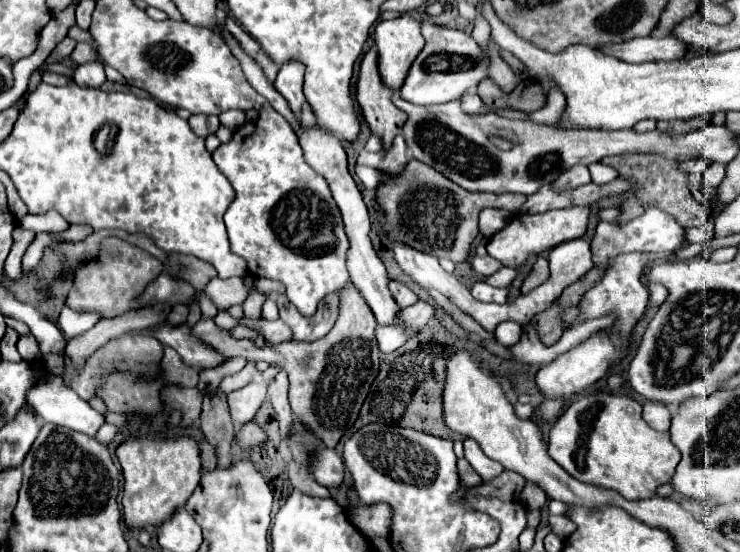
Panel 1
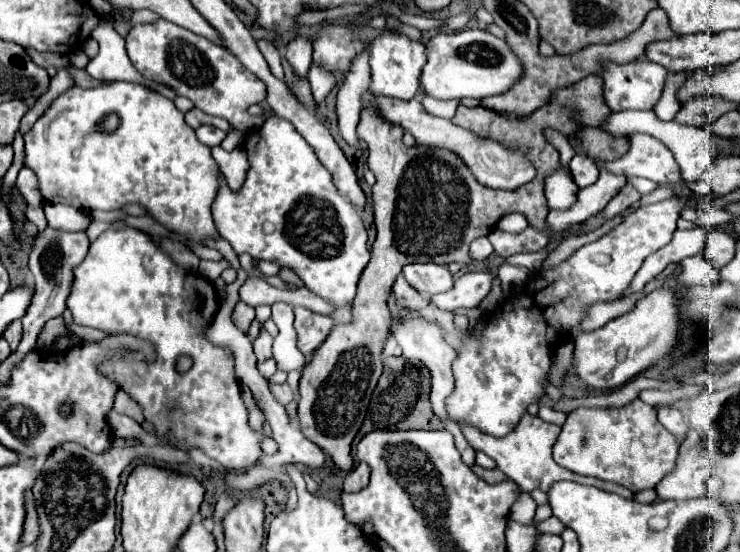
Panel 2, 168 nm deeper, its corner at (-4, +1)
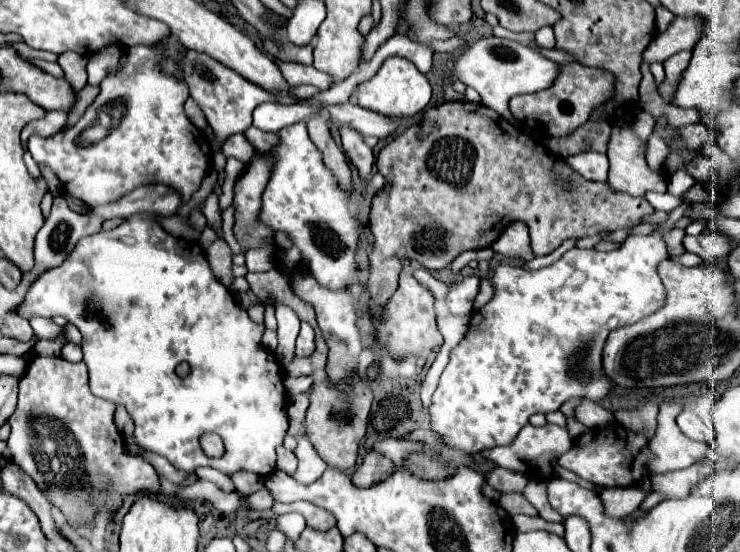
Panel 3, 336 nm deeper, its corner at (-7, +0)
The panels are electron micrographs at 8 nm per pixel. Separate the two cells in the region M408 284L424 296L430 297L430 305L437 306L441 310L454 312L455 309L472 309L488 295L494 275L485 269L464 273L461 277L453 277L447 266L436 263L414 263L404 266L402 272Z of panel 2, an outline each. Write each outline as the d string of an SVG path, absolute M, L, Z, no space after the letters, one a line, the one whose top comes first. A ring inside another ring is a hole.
M436 263L409 264L404 266L401 274L413 289L427 297L449 291L455 281L447 266Z
M485 269L464 273L457 277L452 289L430 297L430 305L441 310L454 312L455 309L472 309L488 295L494 275Z

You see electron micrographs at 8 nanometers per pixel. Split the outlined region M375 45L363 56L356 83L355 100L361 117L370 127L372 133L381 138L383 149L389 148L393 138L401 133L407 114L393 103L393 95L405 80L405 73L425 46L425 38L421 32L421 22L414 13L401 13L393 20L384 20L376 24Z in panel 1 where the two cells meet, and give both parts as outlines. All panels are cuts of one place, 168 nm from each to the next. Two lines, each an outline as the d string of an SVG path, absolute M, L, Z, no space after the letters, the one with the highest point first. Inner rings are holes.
M401 13L401 16L393 20L384 20L377 23L373 38L378 49L380 76L382 76L384 84L393 88L396 92L405 80L405 73L408 72L417 54L420 54L425 46L425 38L421 32L421 22L414 13Z
M376 45L363 56L362 64L358 74L358 83L356 83L355 100L360 109L361 117L370 127L372 133L381 138L383 141L383 149L389 148L393 138L401 133L401 128L407 119L407 114L397 108L393 103L393 95L396 94L393 88L384 84L382 76L380 76L378 67L378 49Z

